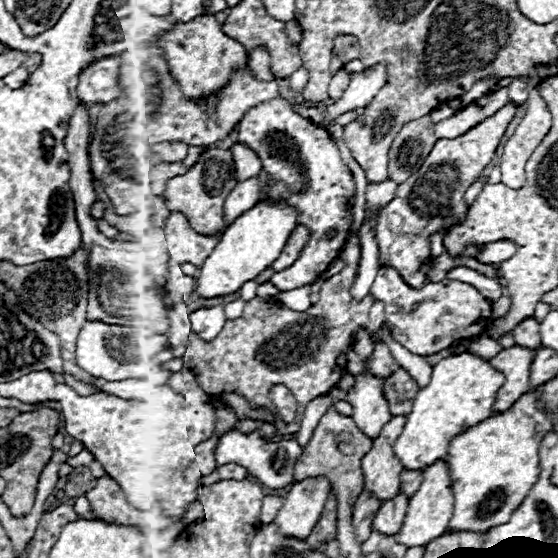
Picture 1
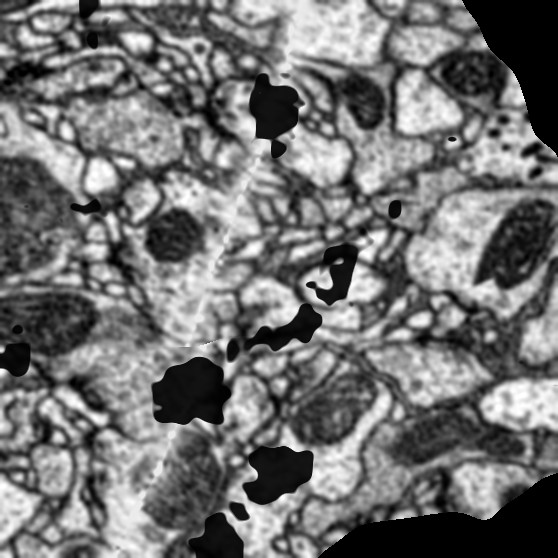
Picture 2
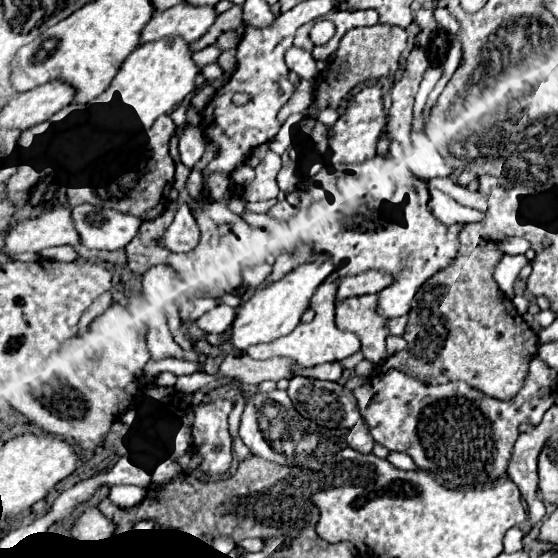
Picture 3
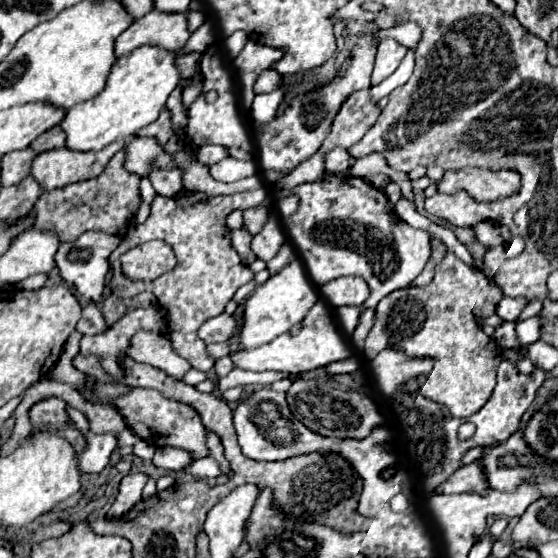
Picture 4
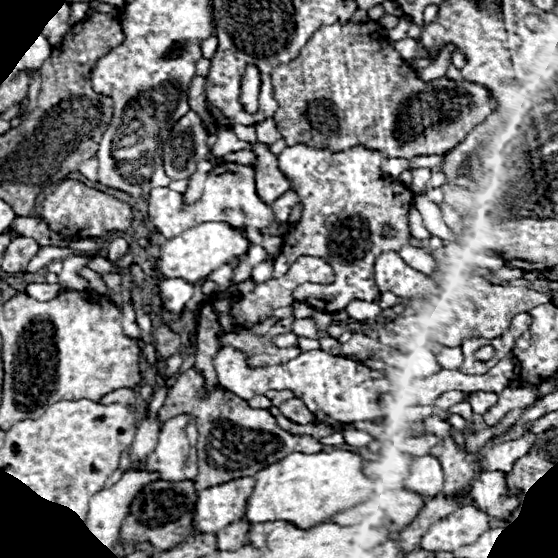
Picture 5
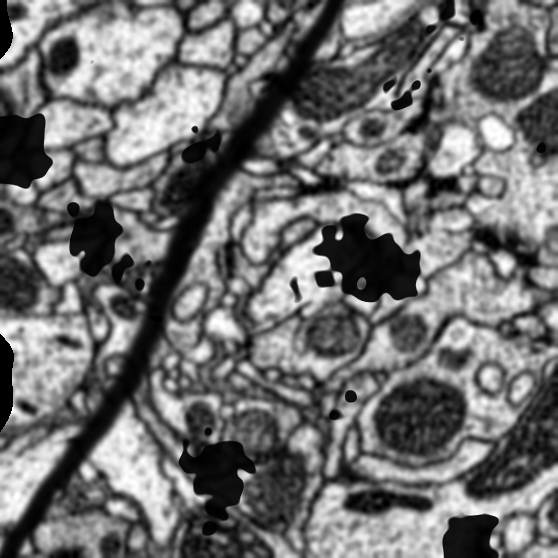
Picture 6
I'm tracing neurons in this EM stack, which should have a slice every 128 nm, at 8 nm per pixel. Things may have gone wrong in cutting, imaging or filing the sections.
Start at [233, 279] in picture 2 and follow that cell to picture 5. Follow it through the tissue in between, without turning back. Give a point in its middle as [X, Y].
[281, 207]

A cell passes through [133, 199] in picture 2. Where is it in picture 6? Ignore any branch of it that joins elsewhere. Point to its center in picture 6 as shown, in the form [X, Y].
[324, 95]

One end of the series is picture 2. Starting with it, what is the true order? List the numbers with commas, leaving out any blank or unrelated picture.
2, 5, 3, 4, 1, 6

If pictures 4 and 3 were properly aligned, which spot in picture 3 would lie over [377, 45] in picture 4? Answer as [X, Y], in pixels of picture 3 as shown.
[444, 30]

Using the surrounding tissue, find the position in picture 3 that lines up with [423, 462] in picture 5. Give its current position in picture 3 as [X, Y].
[207, 8]

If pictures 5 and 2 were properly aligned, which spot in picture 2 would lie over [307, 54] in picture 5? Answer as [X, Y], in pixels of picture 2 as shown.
[146, 423]

